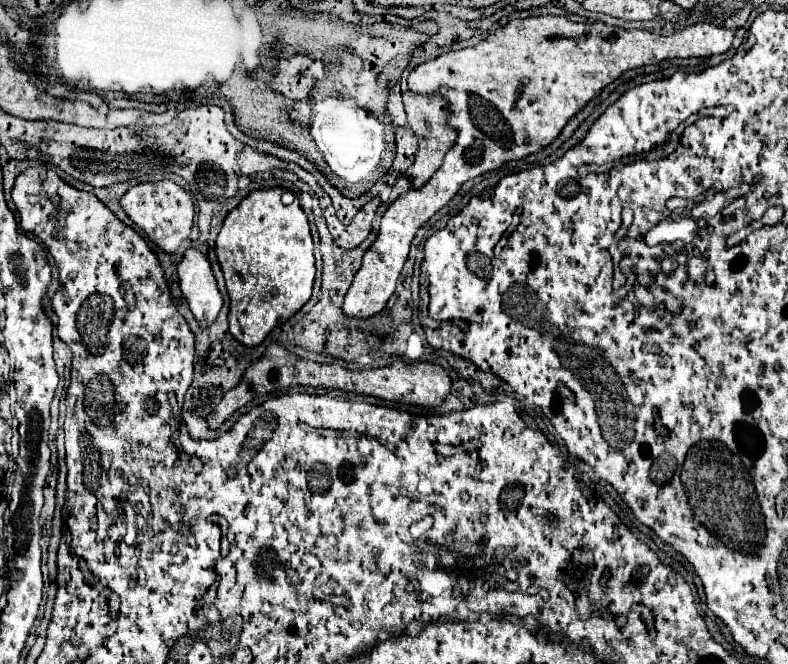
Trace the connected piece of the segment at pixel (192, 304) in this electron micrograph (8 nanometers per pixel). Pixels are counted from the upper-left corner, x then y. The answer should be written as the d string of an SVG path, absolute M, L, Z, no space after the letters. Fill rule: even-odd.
M193 249L185 251L177 273L191 313L201 323L201 327L211 327L217 321L223 299L207 257Z

